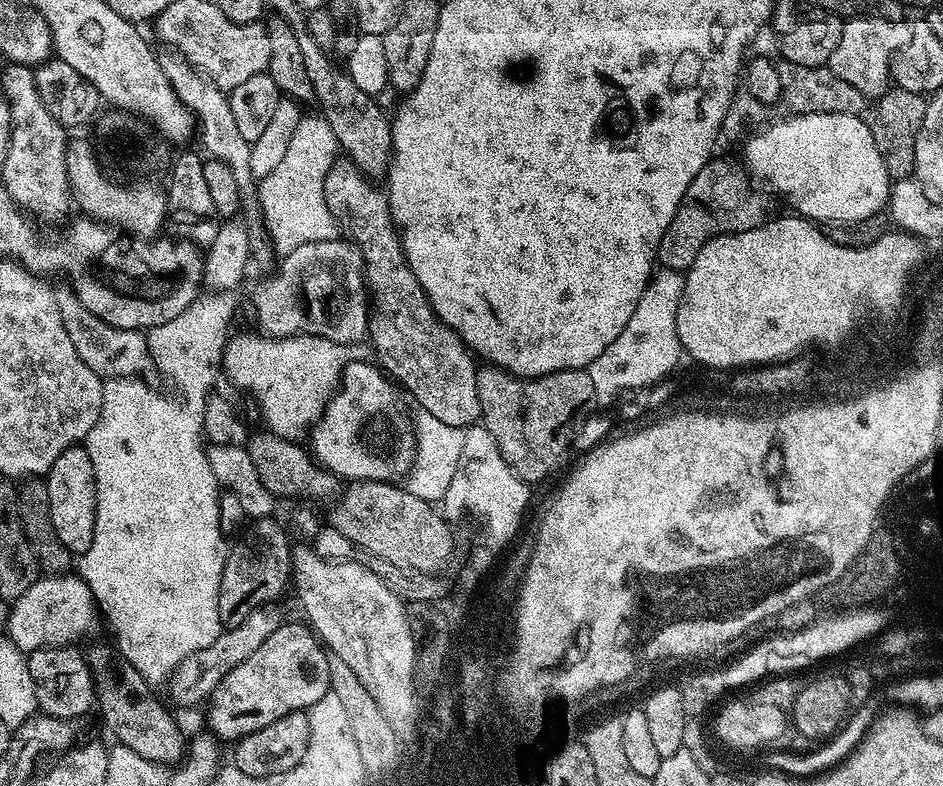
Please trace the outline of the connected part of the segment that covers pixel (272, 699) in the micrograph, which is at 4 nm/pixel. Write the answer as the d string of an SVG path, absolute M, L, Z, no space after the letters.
M281 622L278 630L245 658L218 686L206 701L208 724L213 736L221 741L235 742L270 722L278 722L291 712L303 712L314 706L330 690L330 666L328 652L320 637L307 623L288 624Z

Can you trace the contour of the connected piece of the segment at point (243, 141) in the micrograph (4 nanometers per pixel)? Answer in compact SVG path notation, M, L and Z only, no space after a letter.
M168 50L165 53L165 56L159 57L160 65L174 94L178 94L178 98L192 113L195 123L198 125L198 132L200 128L200 140L204 143L205 148L203 151L205 153L208 151L207 155L213 160L226 162L226 166L230 166L230 170L234 170L234 178L238 178L241 197L248 198L248 195L251 192L253 195L254 192L254 179L250 170L252 145L246 138L242 138L242 134L238 131L238 125L234 123L234 114L230 110L230 102L225 89L210 83L201 72L196 71L183 56L175 51Z

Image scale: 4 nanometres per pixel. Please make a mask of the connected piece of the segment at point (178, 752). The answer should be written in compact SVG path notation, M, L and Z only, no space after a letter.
M111 643L108 644L94 645L86 652L86 659L92 685L96 688L98 712L100 708L105 726L112 731L111 739L156 764L175 765L186 751L185 737L180 737L175 722L152 693L155 692L153 685L144 680L142 674L138 674L132 663L119 655Z

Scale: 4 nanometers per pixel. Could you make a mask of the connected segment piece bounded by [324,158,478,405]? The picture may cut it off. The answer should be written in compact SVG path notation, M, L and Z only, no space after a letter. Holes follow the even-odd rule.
M337 158L330 166L330 170L324 179L324 197L326 206L330 206L330 214L336 219L336 227L351 243L355 244L356 249L362 254L364 259L364 278L367 287L370 289L370 341L374 350L392 350L392 352L418 352L420 350L420 364L416 362L418 356L392 356L384 354L378 361L379 367L405 393L413 396L413 401L417 405L421 402L428 402L428 388L432 378L450 378L450 374L464 374L470 384L476 384L477 361L467 344L460 339L460 335L452 328L447 328L441 320L429 318L433 315L428 299L426 298L418 278L414 278L414 272L404 257L404 250L400 246L400 234L397 226L392 221L392 211L388 208L388 197L383 191L375 188L377 186L371 179L365 176L356 168L355 163L349 158ZM420 366L420 374L404 374L410 370L416 370Z

